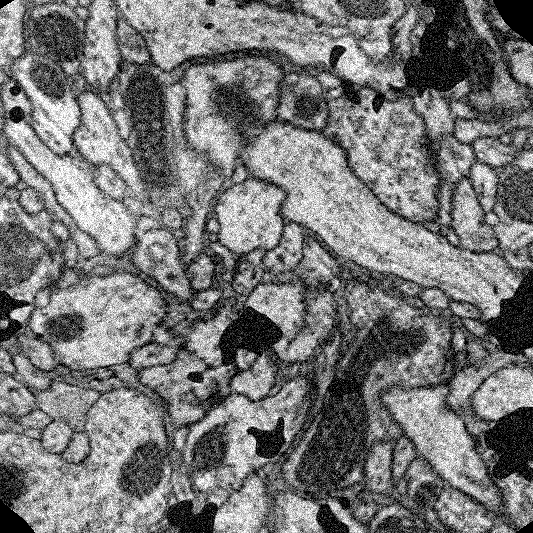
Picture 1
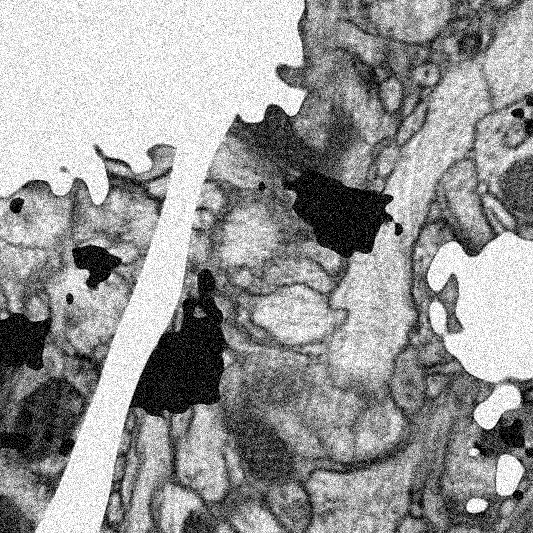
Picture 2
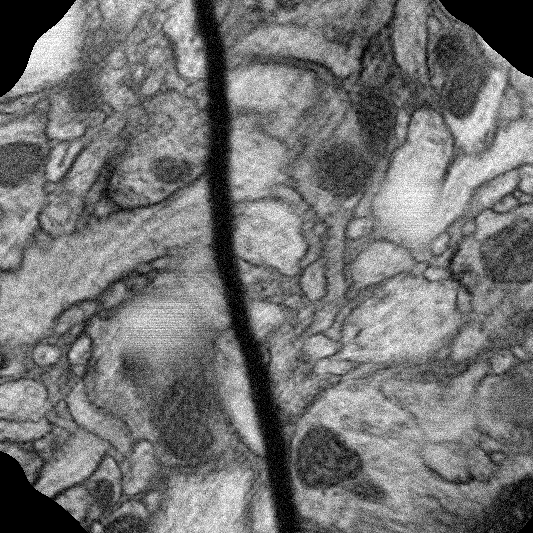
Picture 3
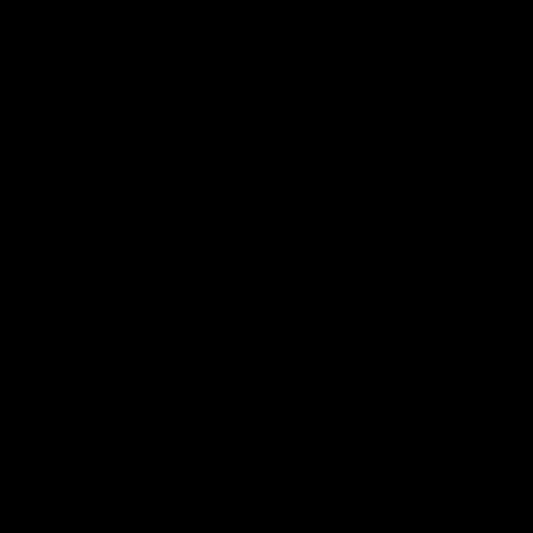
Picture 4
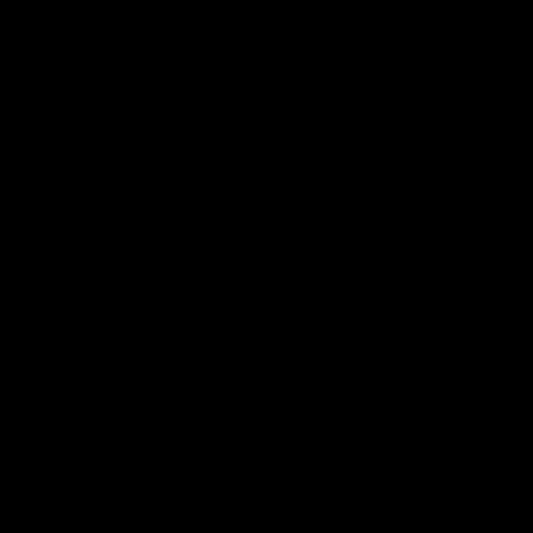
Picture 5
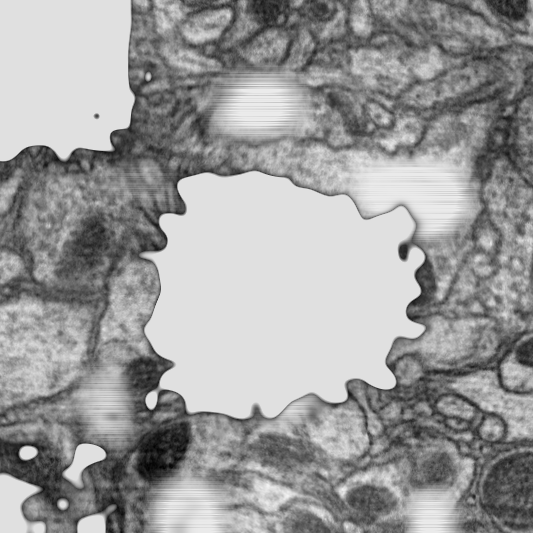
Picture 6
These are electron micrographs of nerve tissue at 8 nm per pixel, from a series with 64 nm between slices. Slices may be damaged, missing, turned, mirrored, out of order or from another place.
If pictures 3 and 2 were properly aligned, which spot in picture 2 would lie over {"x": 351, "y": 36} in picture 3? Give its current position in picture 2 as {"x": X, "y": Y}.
{"x": 332, "y": 509}

